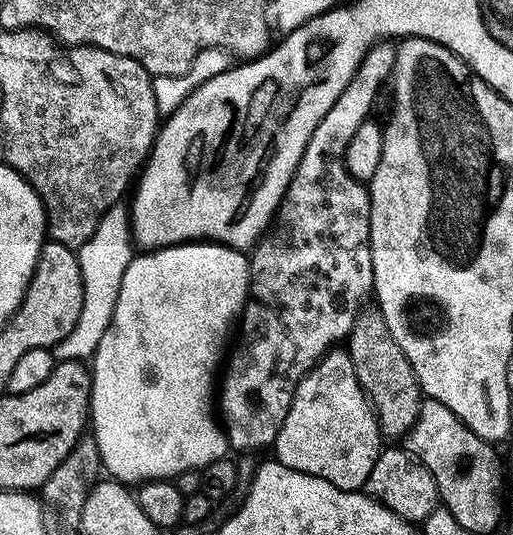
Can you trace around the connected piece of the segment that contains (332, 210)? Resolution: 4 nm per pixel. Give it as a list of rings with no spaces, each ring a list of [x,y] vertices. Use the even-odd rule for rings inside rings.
[[[390,39],[379,41],[367,51],[348,87],[340,91],[340,99],[336,99],[336,103],[328,107],[328,115],[316,123],[316,131],[312,131],[312,139],[308,139],[308,147],[304,147],[304,155],[286,194],[278,204],[270,228],[263,233],[257,245],[249,250],[250,296],[242,309],[240,328],[233,342],[234,350],[232,345],[220,377],[220,424],[229,448],[239,449],[239,454],[250,455],[255,452],[253,449],[275,444],[277,433],[284,426],[298,381],[327,352],[349,338],[359,313],[367,304],[366,296],[369,298],[373,294],[370,191],[348,171],[346,152],[356,127],[360,127],[360,123],[371,116],[370,108],[382,84],[385,81],[387,84],[393,78],[397,54],[395,42]]]

